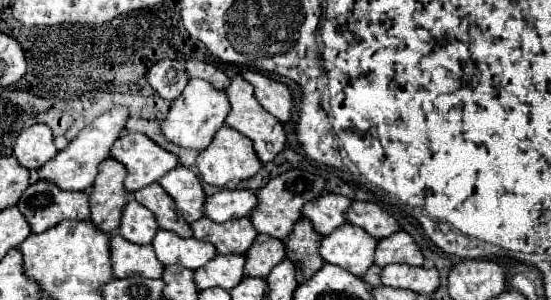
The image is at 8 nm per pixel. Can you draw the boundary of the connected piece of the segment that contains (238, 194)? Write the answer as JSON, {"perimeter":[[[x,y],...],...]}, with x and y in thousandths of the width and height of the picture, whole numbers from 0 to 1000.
{"perimeter":[[[401,630],[390,650],[376,657],[368,683],[368,723],[408,743],[437,723],[452,723],[459,690],[466,683],[466,657],[448,630]]]}

